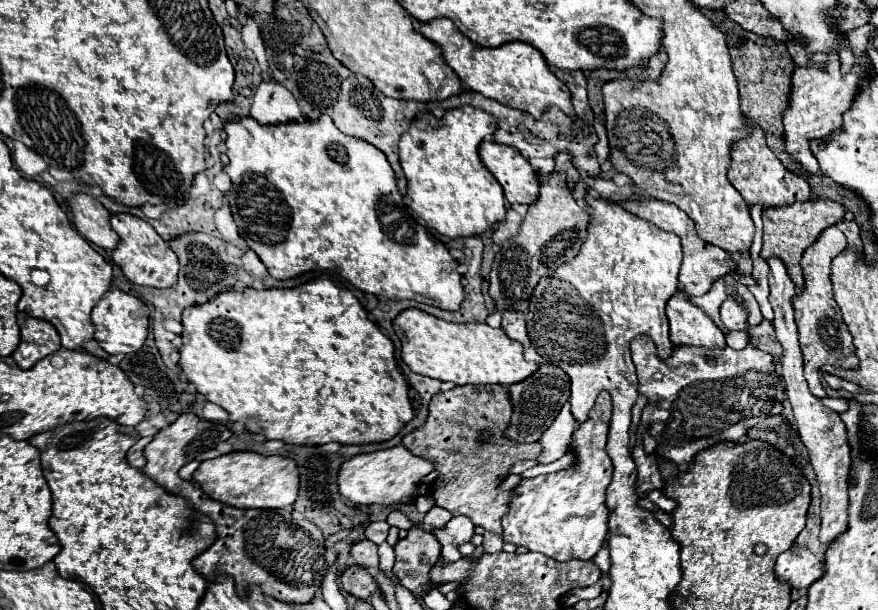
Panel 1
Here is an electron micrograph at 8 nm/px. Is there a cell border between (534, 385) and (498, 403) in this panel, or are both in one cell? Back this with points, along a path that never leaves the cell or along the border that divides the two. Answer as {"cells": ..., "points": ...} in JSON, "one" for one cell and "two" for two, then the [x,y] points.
{"cells":"two","points":[[507,387],[510,401],[512,401],[513,405],[513,415],[510,421],[510,428],[506,429],[505,436],[518,443],[530,444],[539,441]]}

